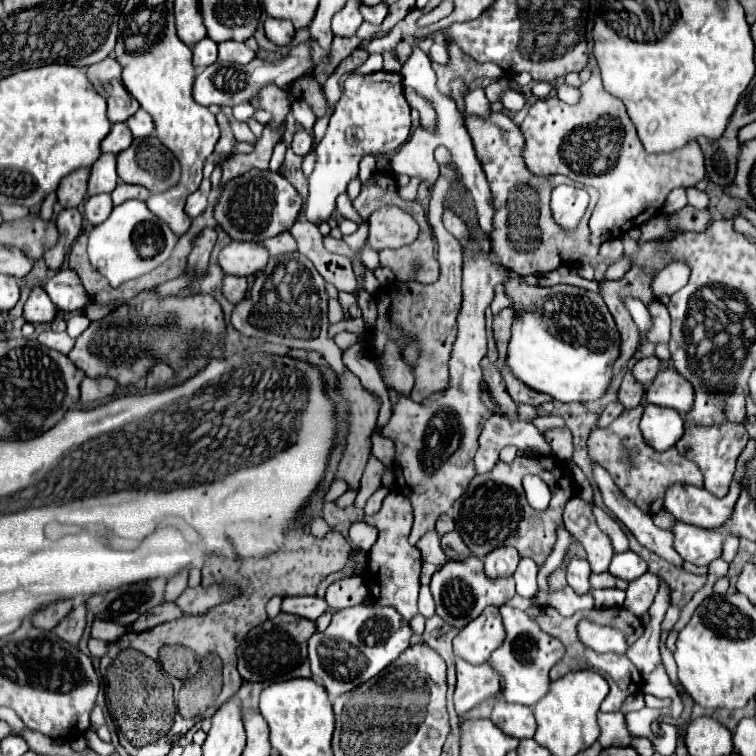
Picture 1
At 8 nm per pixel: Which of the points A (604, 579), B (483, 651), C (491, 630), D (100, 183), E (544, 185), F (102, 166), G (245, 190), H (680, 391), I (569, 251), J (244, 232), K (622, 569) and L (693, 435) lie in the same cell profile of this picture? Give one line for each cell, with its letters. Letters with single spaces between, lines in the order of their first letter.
A
B C
D F
E I
G J
H
K
L

